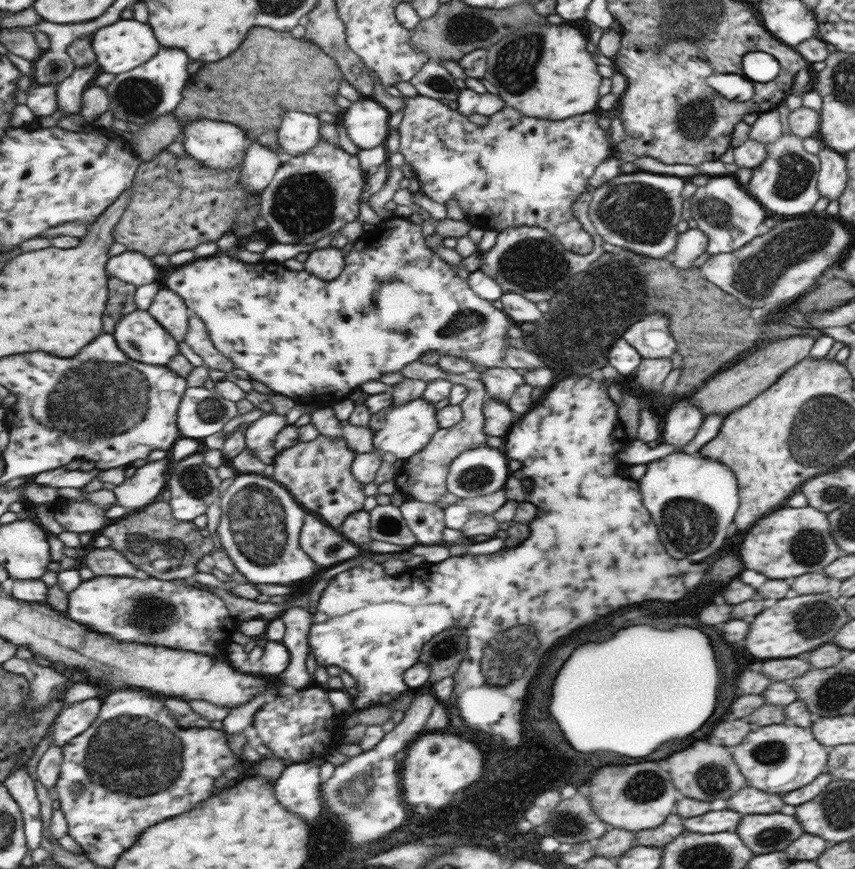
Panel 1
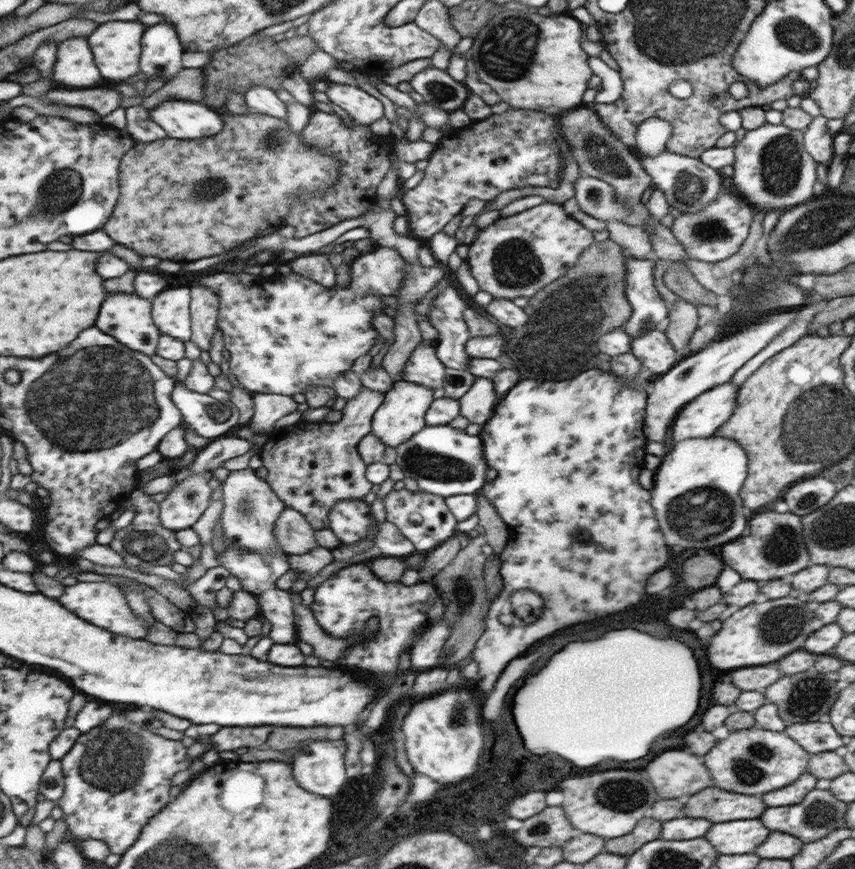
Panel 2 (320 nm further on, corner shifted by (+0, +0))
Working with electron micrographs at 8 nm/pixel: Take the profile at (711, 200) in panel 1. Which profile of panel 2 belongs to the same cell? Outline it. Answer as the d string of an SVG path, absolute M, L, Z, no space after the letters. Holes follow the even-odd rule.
M666 149L661 150L657 156L643 156L634 153L639 165L650 176L650 186L653 190L660 190L668 205L676 208L680 213L700 211L707 206L721 190L721 178L715 169L707 166L698 158L689 158L679 154L671 154Z

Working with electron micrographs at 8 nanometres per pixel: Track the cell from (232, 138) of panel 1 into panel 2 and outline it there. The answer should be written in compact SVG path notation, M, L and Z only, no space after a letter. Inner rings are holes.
M169 99L150 110L150 117L162 126L171 138L195 140L219 134L224 120L219 110L203 102Z

